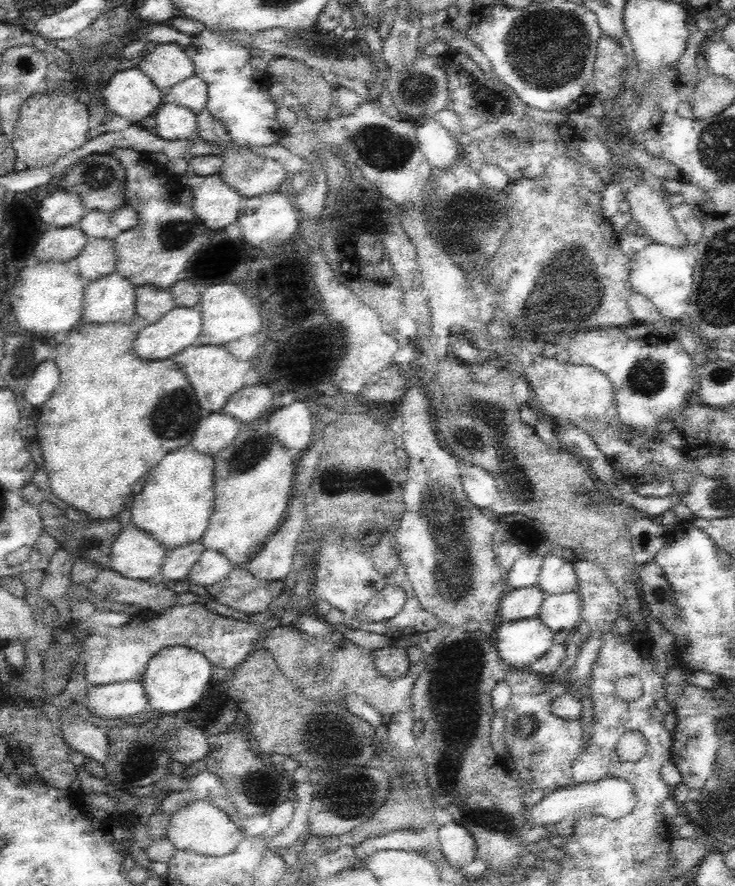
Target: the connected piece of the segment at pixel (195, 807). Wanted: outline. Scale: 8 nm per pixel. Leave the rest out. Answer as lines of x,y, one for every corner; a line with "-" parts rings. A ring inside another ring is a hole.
194,799
169,816
166,837
176,849
188,849
208,856
233,853
242,840
238,826
210,801

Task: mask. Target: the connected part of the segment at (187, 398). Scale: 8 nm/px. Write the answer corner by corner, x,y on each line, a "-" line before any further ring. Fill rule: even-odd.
108,322
106,324
84,324
79,325
70,333
67,333
66,339
56,344
57,354
55,357
56,364
60,371
60,380
57,387
54,389
52,396
42,403
40,414
38,414
38,433
35,436
36,441
42,446
42,454
44,454
44,468
48,472
48,485
50,491
56,498
64,500
73,509
78,509
84,514
88,514
90,519
102,520
102,518
112,518
124,508
124,502
128,498
128,494
132,492
134,482
144,476
144,472
148,474
168,452
174,452
178,448
182,448
192,440
196,424
200,420
200,407
195,397
192,385
189,383
187,376
182,372
177,364
170,358
164,360
142,360
131,353
131,348
134,339
137,335
137,328
133,327
130,322
120,324
119,322

